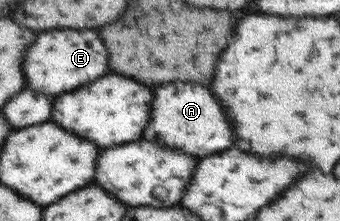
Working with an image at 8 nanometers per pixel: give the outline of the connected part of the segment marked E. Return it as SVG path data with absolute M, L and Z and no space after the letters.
M94 28L52 29L40 32L27 49L23 72L25 72L26 89L57 96L71 92L81 85L95 81L97 77L109 74L109 50L103 44L99 32Z

